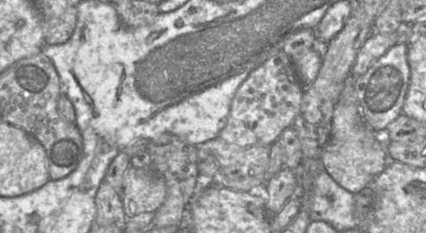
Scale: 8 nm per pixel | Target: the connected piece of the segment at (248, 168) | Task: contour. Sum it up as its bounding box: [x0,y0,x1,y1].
[197,137,270,194]

